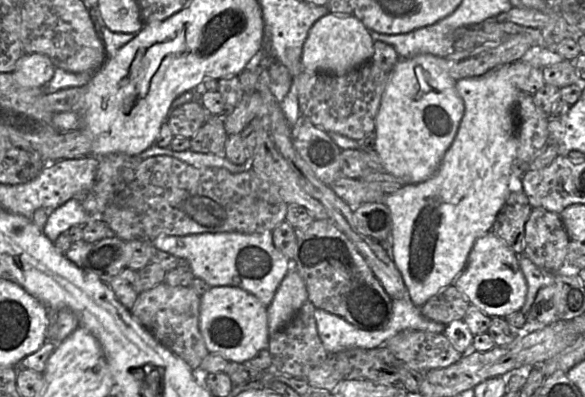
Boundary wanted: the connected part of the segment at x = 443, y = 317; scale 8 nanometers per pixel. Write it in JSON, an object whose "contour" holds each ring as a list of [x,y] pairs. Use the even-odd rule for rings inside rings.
{"contour":[[[450,284],[432,296],[420,309],[424,317],[447,325],[454,320],[462,320],[469,305],[466,297],[454,284]]]}

